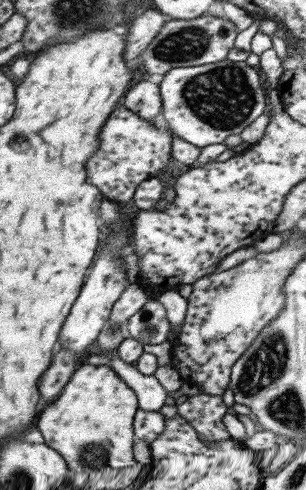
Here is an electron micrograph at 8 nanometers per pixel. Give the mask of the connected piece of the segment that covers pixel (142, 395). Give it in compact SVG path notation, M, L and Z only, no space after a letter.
M109 350L108 357L113 373L135 393L138 409L159 412L166 397L166 390L159 382L153 376L144 376L130 364L121 362L117 350Z

